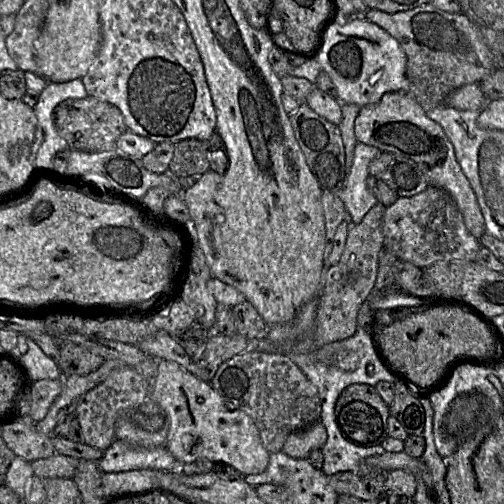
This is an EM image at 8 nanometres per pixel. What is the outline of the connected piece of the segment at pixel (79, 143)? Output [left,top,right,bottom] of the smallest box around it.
[53,95,128,153]

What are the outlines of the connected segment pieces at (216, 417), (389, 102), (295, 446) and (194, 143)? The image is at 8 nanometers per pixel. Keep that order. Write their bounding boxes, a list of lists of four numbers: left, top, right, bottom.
[[150,359,270,476],[355,92,486,240],[282,421,326,459],[168,133,228,178]]

